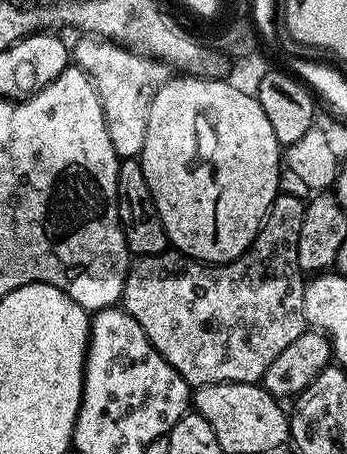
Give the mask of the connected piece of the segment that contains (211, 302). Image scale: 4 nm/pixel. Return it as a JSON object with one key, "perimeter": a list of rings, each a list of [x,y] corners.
{"perimeter":[[[280,191],[253,243],[241,256],[225,265],[195,261],[178,251],[135,257],[130,262],[121,298],[122,308],[141,323],[141,331],[145,331],[149,343],[153,343],[160,355],[187,380],[188,386],[226,381],[262,382],[265,371],[269,371],[269,363],[308,328],[303,310],[305,273],[297,263],[297,239],[301,239],[304,208],[304,198]]]}

